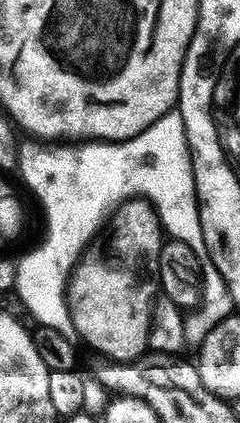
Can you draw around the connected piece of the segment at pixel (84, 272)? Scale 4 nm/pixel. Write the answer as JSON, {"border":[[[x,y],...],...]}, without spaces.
{"border":[[[128,198],[123,202],[115,205],[114,211],[111,213],[112,221],[107,221],[106,230],[108,226],[108,237],[104,240],[104,252],[85,251],[81,255],[77,265],[72,270],[71,276],[68,278],[68,287],[66,289],[66,299],[68,302],[68,318],[71,327],[76,327],[76,332],[93,348],[96,352],[101,352],[101,357],[107,358],[112,362],[136,362],[141,359],[143,352],[149,351],[148,346],[148,321],[152,315],[152,305],[154,303],[154,295],[152,296],[152,284],[139,272],[139,268],[152,268],[152,270],[160,267],[160,245],[162,243],[162,229],[160,227],[160,219],[156,213],[155,208],[143,198]]]}

